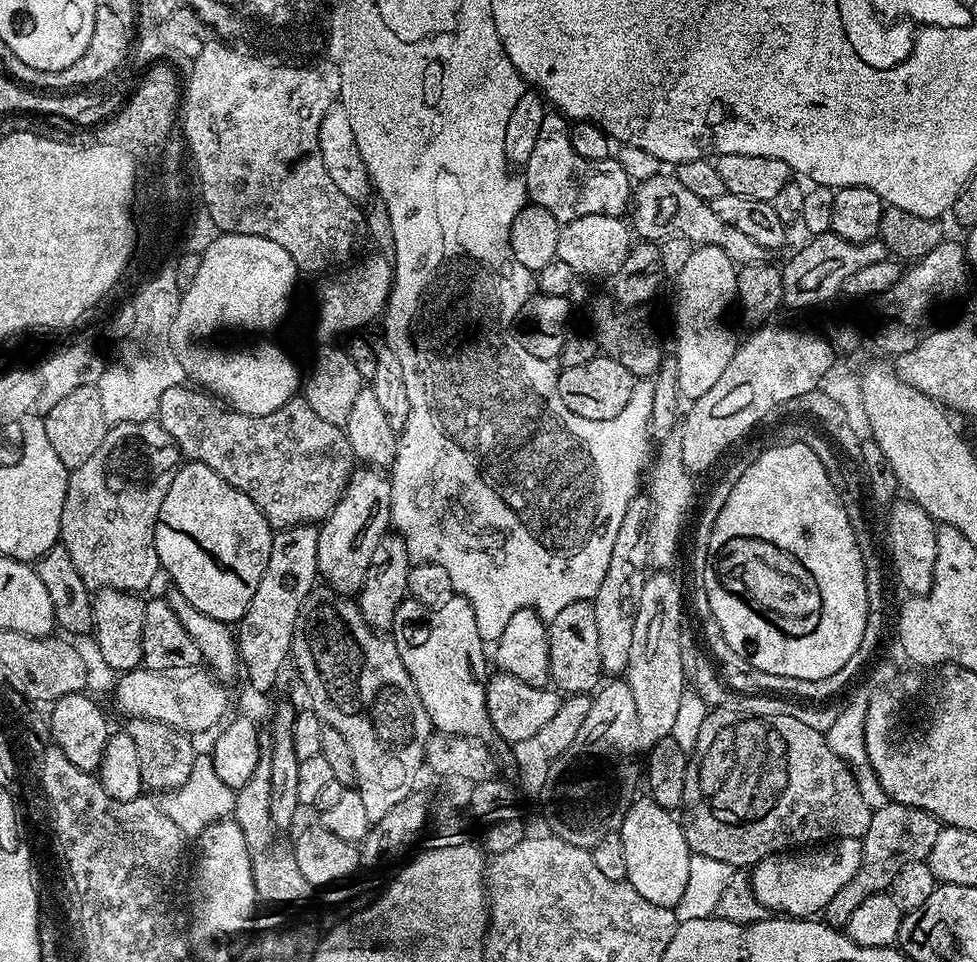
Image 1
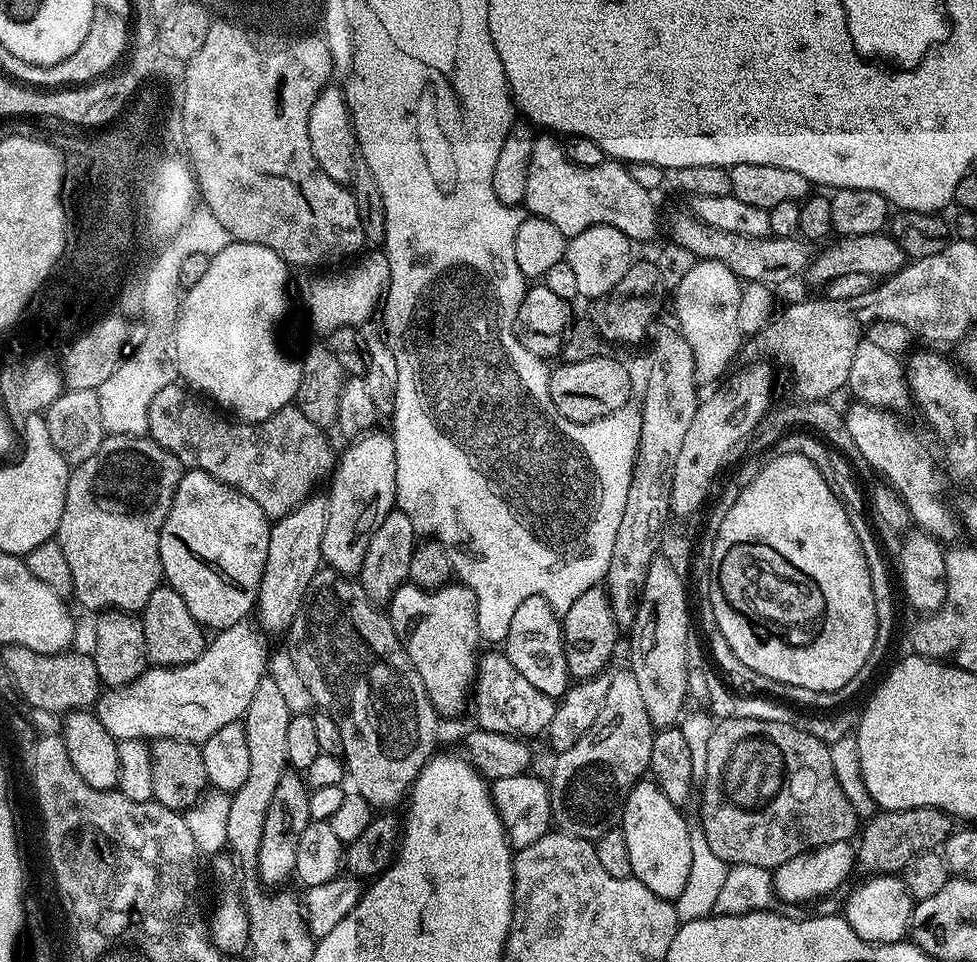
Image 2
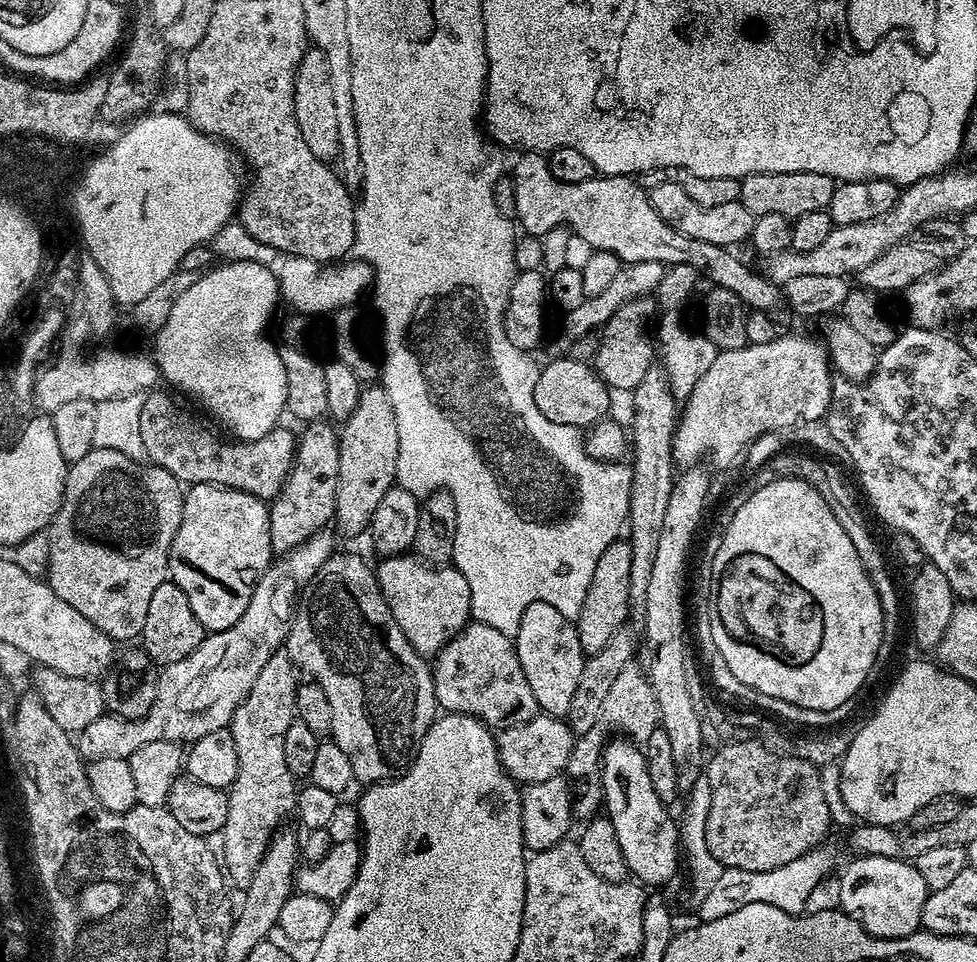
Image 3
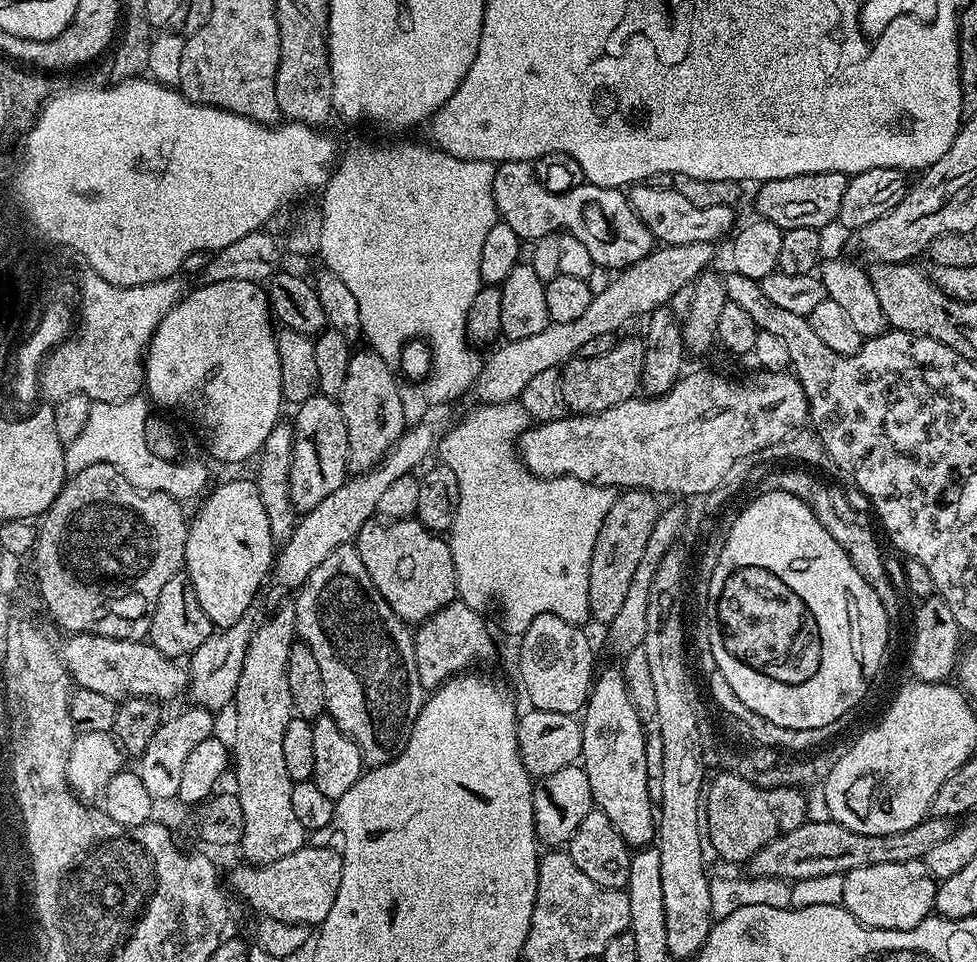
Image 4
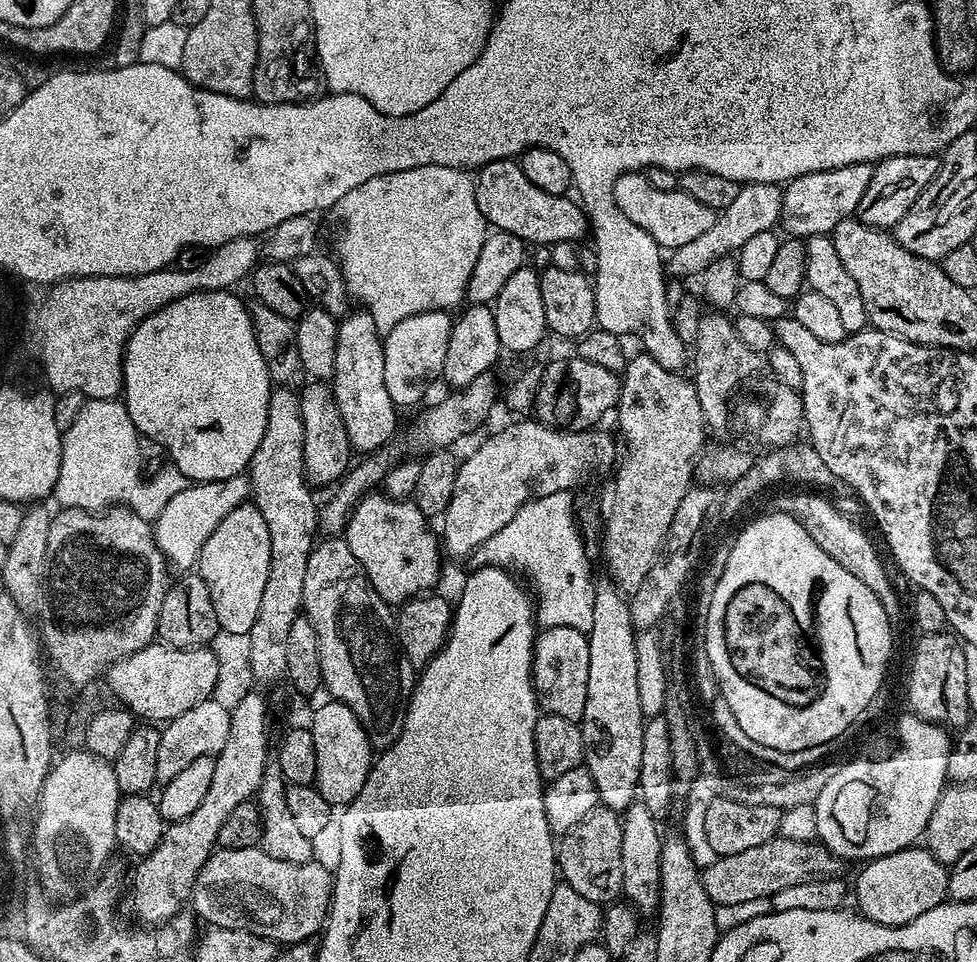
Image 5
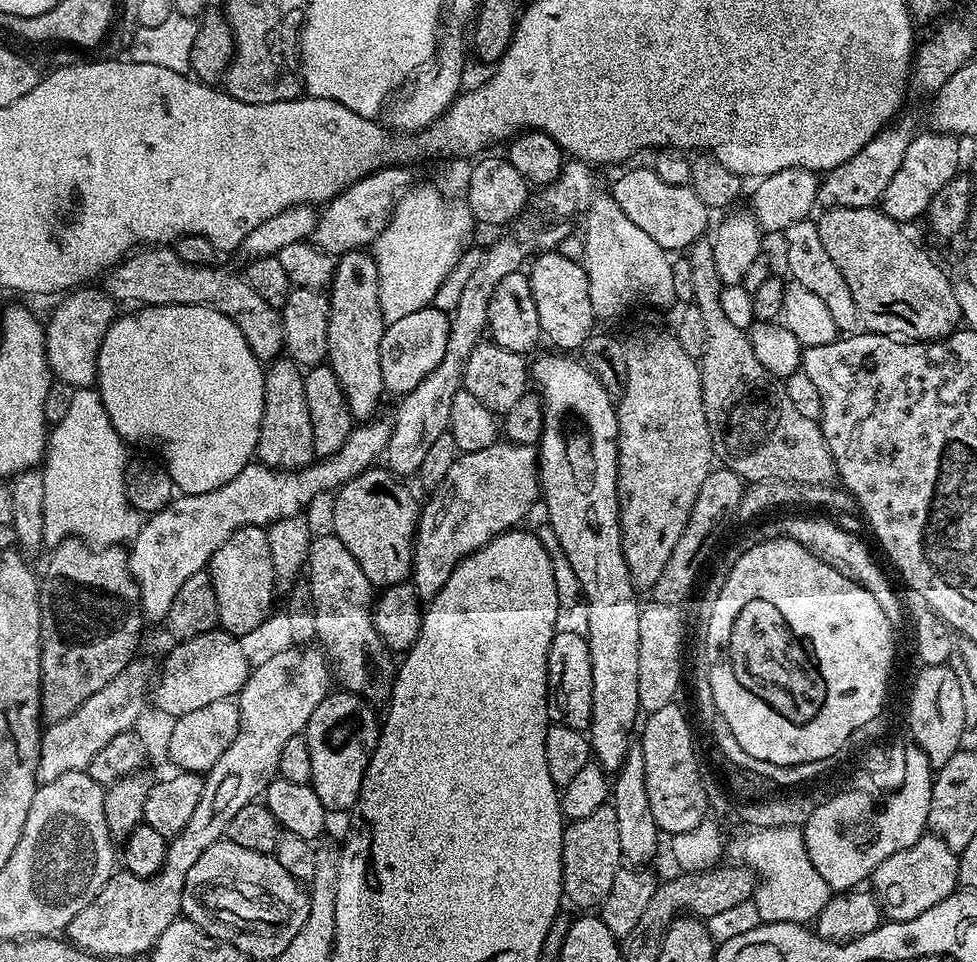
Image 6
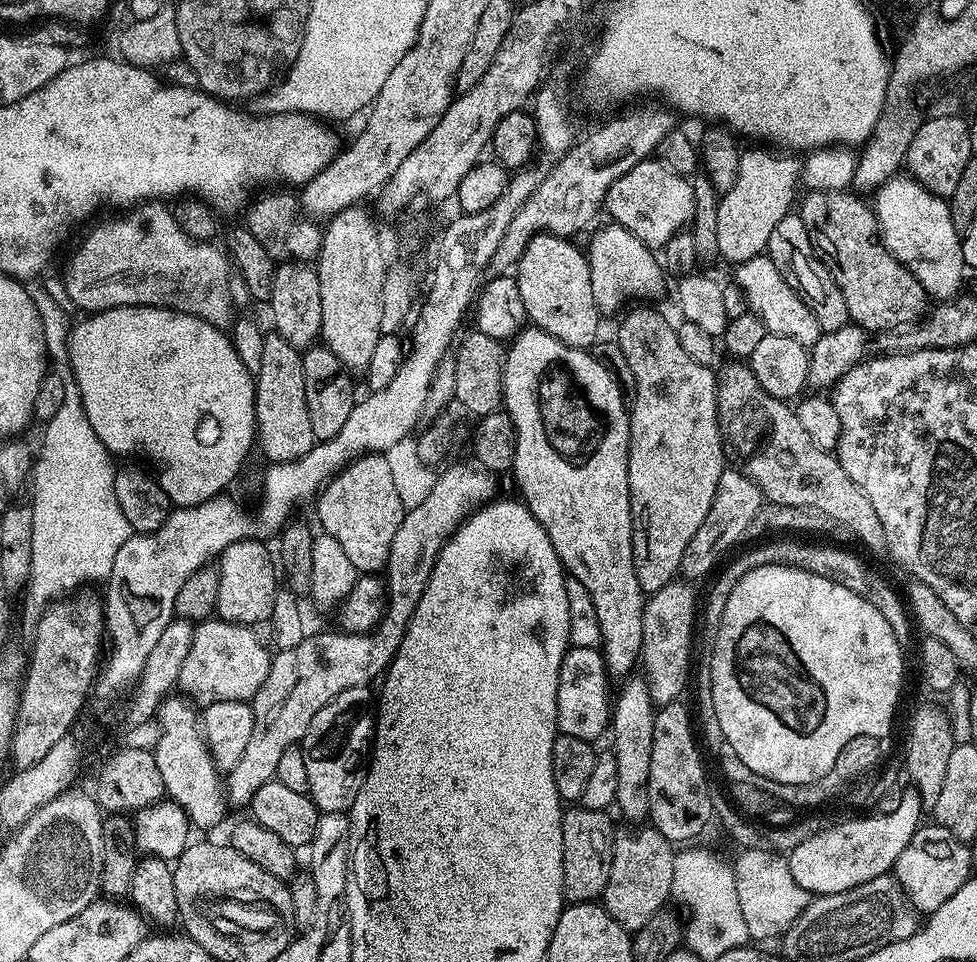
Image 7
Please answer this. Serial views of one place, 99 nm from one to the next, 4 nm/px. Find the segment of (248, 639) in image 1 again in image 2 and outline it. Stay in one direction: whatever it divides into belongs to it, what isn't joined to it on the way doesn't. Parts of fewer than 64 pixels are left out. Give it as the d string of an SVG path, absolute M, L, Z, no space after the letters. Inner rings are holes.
M312 494L298 507L279 517L270 527L270 550L266 554L266 566L260 583L260 594L255 607L260 608L260 618L265 629L283 633L294 622L300 609L310 578L322 567L322 534L326 534L328 517L327 495Z

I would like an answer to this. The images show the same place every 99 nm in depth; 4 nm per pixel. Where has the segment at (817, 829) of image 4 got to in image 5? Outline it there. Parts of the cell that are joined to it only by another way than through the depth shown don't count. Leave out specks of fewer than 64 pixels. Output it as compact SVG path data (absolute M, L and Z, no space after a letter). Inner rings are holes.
M777 835L762 846L742 850L742 854L717 856L712 863L703 865L700 881L713 904L731 907L754 898L773 897L790 886L811 880L830 880L841 875L841 857L815 839L791 840Z

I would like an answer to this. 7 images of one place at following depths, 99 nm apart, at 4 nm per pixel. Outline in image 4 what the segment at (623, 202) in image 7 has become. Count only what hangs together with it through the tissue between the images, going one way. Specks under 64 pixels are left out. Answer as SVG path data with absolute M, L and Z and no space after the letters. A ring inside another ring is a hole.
M645 182L631 185L626 195L634 214L642 218L642 222L661 245L690 242L716 244L728 231L733 231L732 223L736 220L733 206L694 206L694 202L689 202L684 195L678 194L676 188L659 189L648 186Z

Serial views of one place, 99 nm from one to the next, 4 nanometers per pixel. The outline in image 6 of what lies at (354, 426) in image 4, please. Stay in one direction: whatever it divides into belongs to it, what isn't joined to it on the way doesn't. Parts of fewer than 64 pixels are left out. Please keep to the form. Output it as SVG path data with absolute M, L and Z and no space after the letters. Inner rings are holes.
M368 250L345 252L335 261L335 272L328 296L328 367L334 370L346 394L348 409L356 422L367 422L377 415L380 399L386 396L382 380L379 347L386 321L378 298L378 266Z

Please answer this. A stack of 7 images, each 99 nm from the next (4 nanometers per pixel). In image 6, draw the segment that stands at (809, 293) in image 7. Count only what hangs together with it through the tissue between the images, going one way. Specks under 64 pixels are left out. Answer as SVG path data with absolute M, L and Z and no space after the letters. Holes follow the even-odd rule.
M809 218L802 222L794 222L794 226L790 226L782 234L782 240L788 243L784 260L788 263L791 279L797 284L806 286L806 290L818 294L818 298L826 302L830 314L834 317L834 326L837 330L844 334L851 333L860 324L858 306L854 306L854 298L850 295L850 286L846 286L846 278L842 278L838 266L830 262L830 254L826 254L825 248L822 247L822 238L818 238L816 229L816 220Z

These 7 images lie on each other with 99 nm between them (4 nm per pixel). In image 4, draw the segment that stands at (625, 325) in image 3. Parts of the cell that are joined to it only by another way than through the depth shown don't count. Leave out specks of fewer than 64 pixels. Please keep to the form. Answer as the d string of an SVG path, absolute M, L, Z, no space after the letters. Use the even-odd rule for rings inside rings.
M626 340L617 345L615 343L602 355L588 360L581 356L573 357L563 365L560 377L563 403L575 415L592 415L616 406L619 402L633 399L641 389L643 369L644 350L639 341Z

